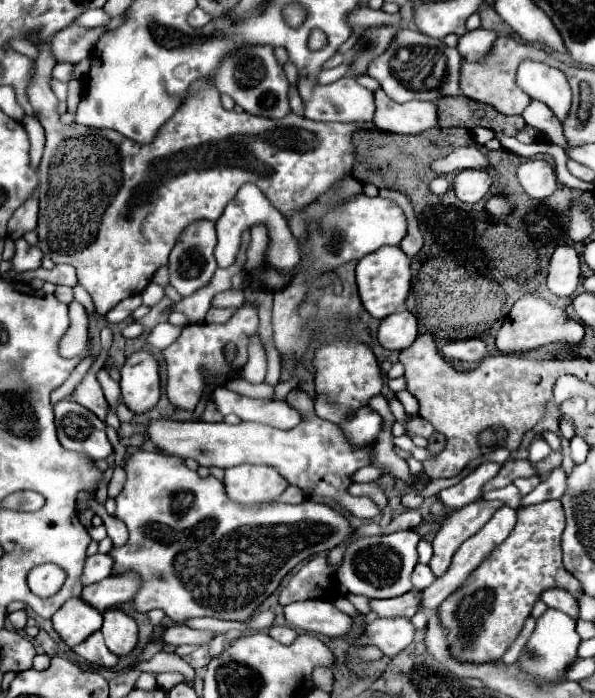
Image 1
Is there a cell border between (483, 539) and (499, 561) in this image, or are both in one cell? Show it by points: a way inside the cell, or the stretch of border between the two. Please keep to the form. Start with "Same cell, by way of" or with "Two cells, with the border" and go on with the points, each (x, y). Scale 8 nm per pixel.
Two cells, with the border (436, 610), (509, 537), (516, 525), (517, 512)

